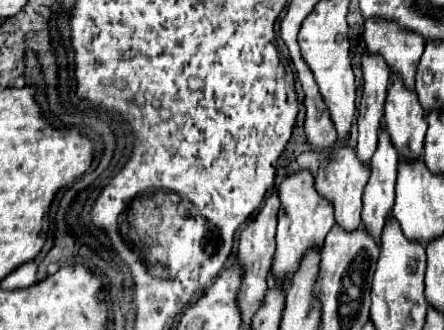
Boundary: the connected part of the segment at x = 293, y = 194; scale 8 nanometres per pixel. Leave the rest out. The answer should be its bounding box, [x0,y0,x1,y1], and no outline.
[272,169,334,279]

